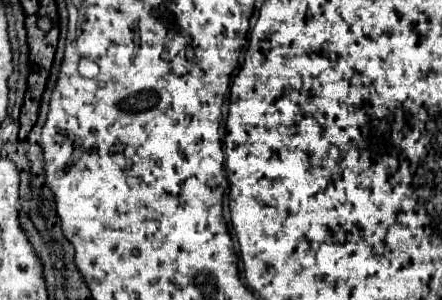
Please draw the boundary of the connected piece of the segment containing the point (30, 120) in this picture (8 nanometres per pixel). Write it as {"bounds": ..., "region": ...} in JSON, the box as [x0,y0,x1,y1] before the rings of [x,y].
{"bounds":[18,97,40,141],"region":[[[26,97],[26,105],[20,109],[20,133],[18,133],[18,137],[20,137],[22,141],[28,137],[30,129],[32,129],[34,123],[36,123],[38,105],[40,105],[40,101],[28,101],[28,97]]]}

